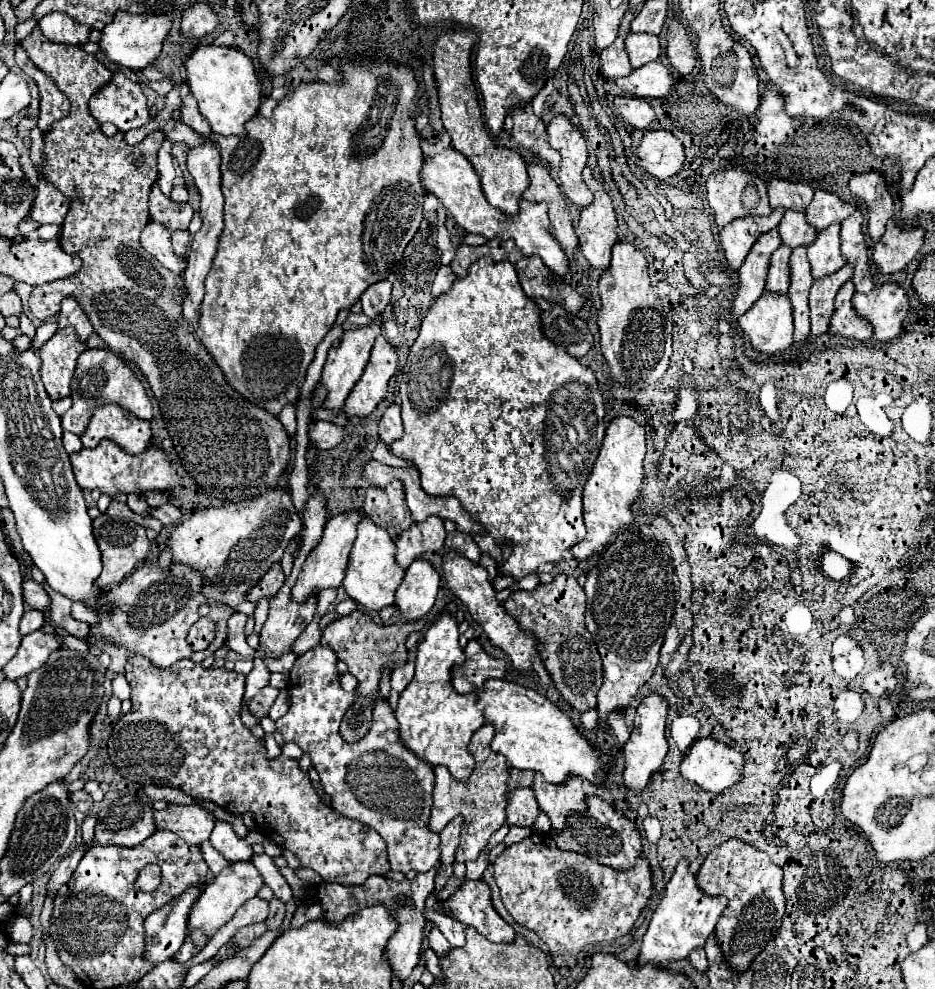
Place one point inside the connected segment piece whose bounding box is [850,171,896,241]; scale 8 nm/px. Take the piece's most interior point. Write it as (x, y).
(871, 187)

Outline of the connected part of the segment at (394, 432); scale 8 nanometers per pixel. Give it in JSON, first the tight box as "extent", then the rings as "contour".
{"extent":[380,403,404,447],"contour":[[[394,403],[386,409],[386,413],[380,419],[380,439],[384,441],[386,447],[392,445],[392,441],[400,439],[404,435],[404,427],[402,427],[402,419],[400,419],[400,405]]]}

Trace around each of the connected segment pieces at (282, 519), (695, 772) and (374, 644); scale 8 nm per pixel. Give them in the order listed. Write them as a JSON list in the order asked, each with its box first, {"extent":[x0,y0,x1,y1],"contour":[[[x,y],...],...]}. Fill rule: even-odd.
[{"extent":[168,487,302,617],"contour":[[[276,487],[264,495],[258,495],[256,499],[246,499],[244,503],[228,503],[222,507],[208,507],[204,511],[198,511],[190,517],[186,517],[170,535],[168,545],[174,553],[174,563],[186,563],[198,571],[204,573],[204,595],[208,601],[222,601],[248,617],[254,617],[254,603],[246,601],[246,591],[254,587],[260,577],[270,569],[272,563],[280,561],[284,555],[284,549],[288,547],[290,539],[296,537],[302,529],[300,515],[292,503],[292,495],[288,487]]]},{"extent":[682,739,744,791],"contour":[[[698,739],[682,759],[682,775],[706,791],[724,791],[742,781],[744,755],[716,739]]]},{"extent":[320,611,432,743],"contour":[[[354,611],[346,617],[336,619],[322,631],[320,645],[332,647],[336,651],[338,661],[344,661],[348,665],[348,673],[352,673],[358,679],[356,687],[356,703],[346,711],[342,723],[340,723],[340,735],[348,743],[360,741],[372,727],[372,711],[374,711],[374,699],[378,691],[378,683],[382,679],[382,671],[390,669],[394,671],[396,667],[404,665],[408,661],[408,651],[404,647],[406,639],[410,633],[422,631],[428,628],[432,622],[424,621],[398,621],[394,625],[378,625],[374,623],[368,615]]]}]

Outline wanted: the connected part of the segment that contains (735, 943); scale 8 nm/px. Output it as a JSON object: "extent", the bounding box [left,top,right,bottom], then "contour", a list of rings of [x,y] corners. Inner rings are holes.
{"extent":[696,839,786,971],"contour":[[[728,839],[706,857],[696,879],[706,895],[724,895],[728,899],[728,907],[716,929],[716,939],[726,961],[736,971],[746,971],[752,959],[780,931],[782,915],[786,911],[786,899],[780,883],[782,867],[772,863],[764,851],[740,839]]]}

